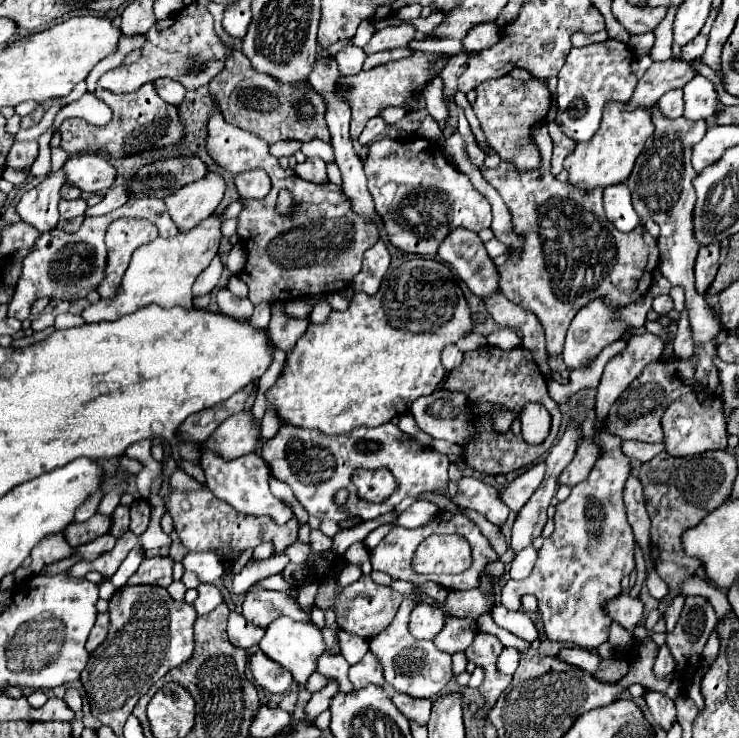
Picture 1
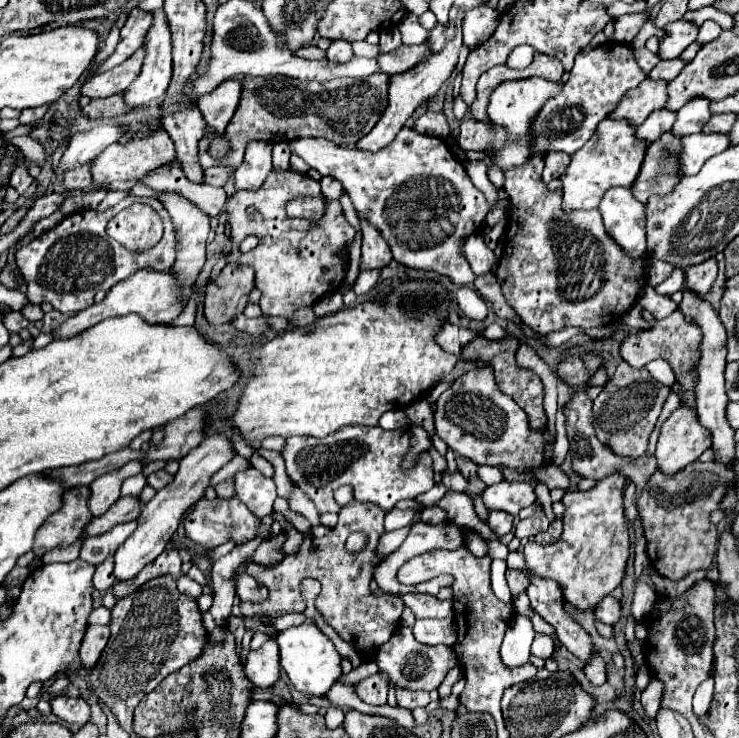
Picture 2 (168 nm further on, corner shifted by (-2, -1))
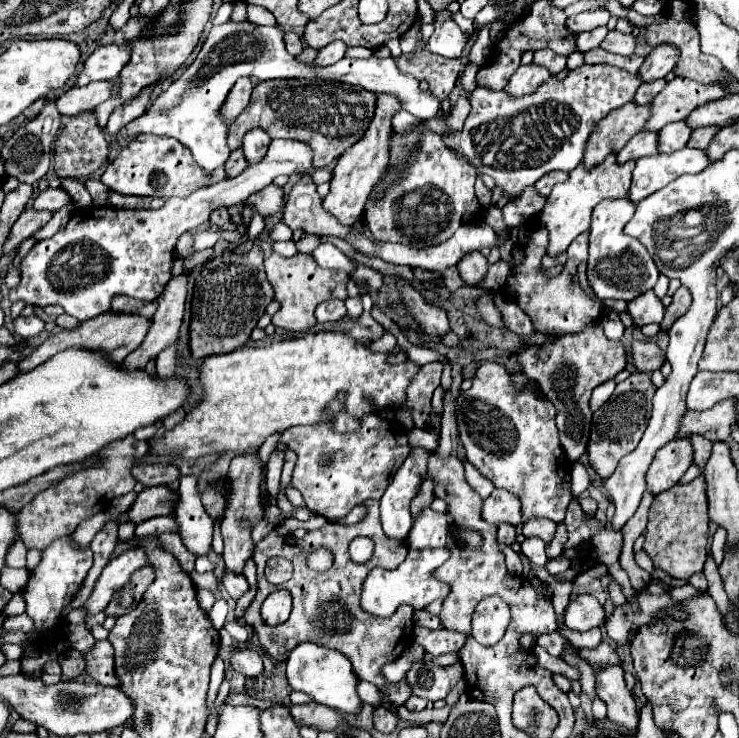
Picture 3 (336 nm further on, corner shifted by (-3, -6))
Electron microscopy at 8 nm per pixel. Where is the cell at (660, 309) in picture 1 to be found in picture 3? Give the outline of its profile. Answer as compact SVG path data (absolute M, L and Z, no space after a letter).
M645 291L637 299L629 301L629 313L633 317L633 323L637 327L643 327L647 323L661 323L665 317L665 307L653 291Z

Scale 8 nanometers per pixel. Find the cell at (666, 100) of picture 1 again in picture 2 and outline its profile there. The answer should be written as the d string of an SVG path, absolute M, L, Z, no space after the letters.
M654 110L644 124L640 124L636 128L636 138L646 140L648 144L656 142L664 132L668 132L672 128L672 122L676 120L676 114L670 114L670 110Z

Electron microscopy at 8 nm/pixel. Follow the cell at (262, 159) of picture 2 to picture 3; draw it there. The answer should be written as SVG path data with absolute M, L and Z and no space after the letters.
M253 129L249 131L245 137L243 137L243 153L245 153L245 159L249 165L253 163L259 163L265 153L267 153L267 147L269 147L271 139L265 131L261 129Z

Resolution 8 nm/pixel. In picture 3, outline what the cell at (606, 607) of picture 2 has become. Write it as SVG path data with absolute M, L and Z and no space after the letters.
M579 595L565 609L565 625L575 631L587 631L591 627L601 627L607 619L603 605L591 595Z

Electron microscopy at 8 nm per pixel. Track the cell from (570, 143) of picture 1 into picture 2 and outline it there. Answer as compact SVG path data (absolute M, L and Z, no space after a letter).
M552 154L546 158L546 166L542 172L542 180L548 184L554 178L560 178L560 174L566 170L566 166L570 164L570 156L568 154Z

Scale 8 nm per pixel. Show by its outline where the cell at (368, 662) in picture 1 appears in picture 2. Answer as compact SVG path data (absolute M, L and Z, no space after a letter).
M382 674L370 676L366 680L362 680L356 688L356 694L372 706L382 706L386 704L386 696L388 696L388 680Z

